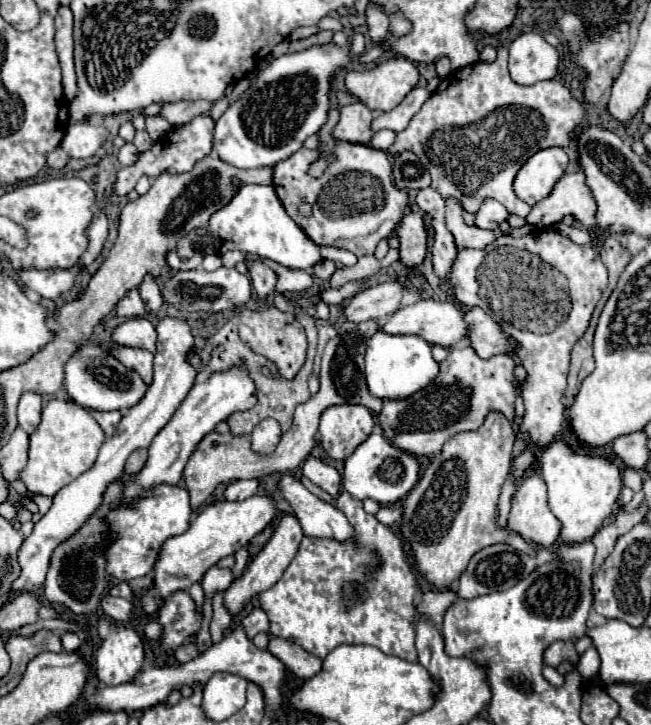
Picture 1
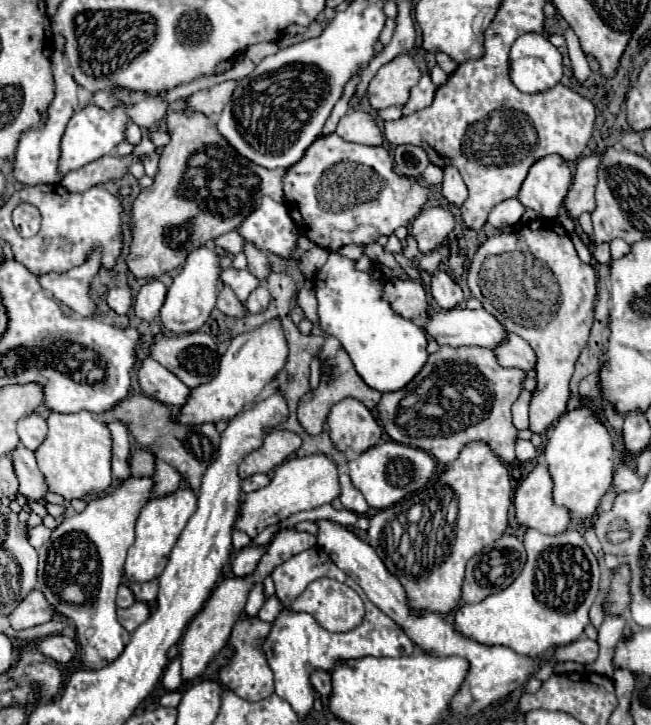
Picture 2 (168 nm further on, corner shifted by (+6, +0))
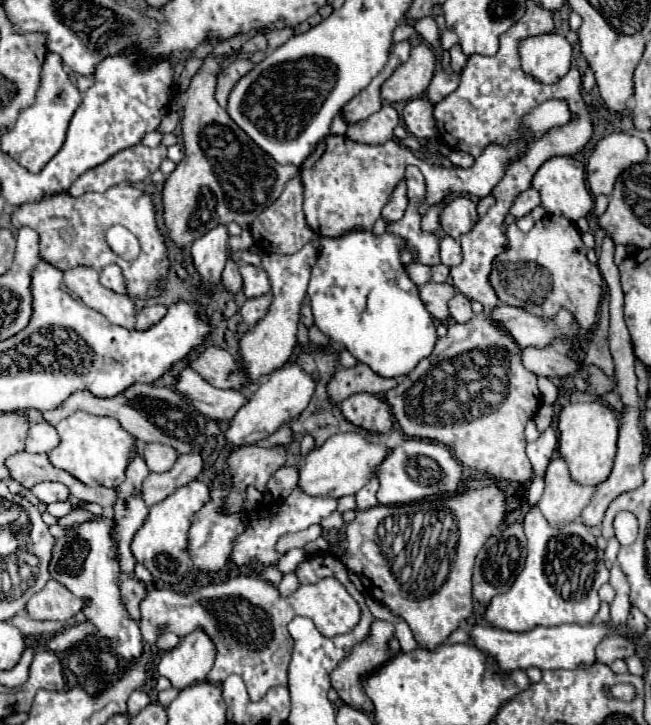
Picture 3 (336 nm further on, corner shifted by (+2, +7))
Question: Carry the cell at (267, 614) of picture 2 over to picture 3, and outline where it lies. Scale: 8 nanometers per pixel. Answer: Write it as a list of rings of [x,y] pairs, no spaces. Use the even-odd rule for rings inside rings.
[[[285,574],[283,580],[281,580],[281,584],[277,586],[277,590],[279,590],[281,596],[289,596],[289,594],[293,594],[297,588],[299,588],[299,582],[297,582],[295,574]]]

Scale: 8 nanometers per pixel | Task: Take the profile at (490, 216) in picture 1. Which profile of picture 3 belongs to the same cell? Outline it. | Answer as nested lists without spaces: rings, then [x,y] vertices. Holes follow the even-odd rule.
[[[529,188],[529,190],[525,190],[521,196],[517,196],[517,200],[513,200],[513,204],[511,204],[511,208],[509,208],[509,214],[515,216],[515,218],[521,218],[521,216],[529,214],[529,212],[531,212],[535,206],[539,206],[539,204],[541,204],[541,200],[539,200],[537,190]]]

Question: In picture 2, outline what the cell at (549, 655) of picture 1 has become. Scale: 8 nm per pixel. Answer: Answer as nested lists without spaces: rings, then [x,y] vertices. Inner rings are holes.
[[[581,637],[569,645],[563,645],[555,651],[557,659],[569,659],[569,661],[577,661],[577,663],[583,663],[583,665],[589,665],[597,659],[597,651],[599,651],[599,645],[597,641],[591,641],[587,637]]]

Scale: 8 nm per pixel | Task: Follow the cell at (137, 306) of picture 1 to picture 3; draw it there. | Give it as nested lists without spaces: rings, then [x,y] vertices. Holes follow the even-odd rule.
[[[107,266],[103,272],[101,272],[101,284],[117,294],[125,294],[127,286],[125,286],[125,278],[121,274],[121,268],[119,266]]]

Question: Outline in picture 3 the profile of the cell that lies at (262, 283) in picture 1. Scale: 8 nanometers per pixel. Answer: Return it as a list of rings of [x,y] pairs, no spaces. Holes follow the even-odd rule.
[[[267,292],[265,296],[257,296],[257,298],[245,300],[245,304],[241,306],[241,316],[243,316],[243,320],[245,320],[249,326],[253,326],[259,318],[265,316],[265,312],[269,310],[271,300],[273,300],[273,294],[271,294],[271,292]]]

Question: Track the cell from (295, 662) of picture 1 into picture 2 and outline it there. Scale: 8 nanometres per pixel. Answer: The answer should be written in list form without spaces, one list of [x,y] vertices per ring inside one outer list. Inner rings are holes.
[[[315,671],[313,673],[313,679],[311,679],[315,691],[323,697],[329,697],[331,695],[331,675],[325,673],[325,671]]]

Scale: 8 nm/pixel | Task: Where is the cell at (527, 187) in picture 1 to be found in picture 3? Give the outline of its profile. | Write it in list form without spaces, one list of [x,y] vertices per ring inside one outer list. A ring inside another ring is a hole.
[[[553,156],[553,160],[547,160],[535,172],[531,186],[537,188],[537,192],[541,196],[541,206],[549,214],[565,216],[565,218],[575,222],[575,220],[587,216],[593,208],[593,198],[585,186],[585,164],[571,158],[571,156]]]

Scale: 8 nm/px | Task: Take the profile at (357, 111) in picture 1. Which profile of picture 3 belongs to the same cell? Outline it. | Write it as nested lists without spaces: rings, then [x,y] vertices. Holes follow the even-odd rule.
[[[383,104],[383,108],[379,112],[375,112],[373,116],[361,120],[361,124],[349,124],[347,126],[347,138],[355,140],[355,142],[363,142],[363,144],[385,144],[393,138],[393,128],[399,124],[399,114],[391,104]]]

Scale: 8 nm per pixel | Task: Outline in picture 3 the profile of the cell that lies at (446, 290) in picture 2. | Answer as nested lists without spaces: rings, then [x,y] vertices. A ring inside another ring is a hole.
[[[455,292],[453,300],[449,300],[449,312],[455,318],[455,322],[467,322],[473,316],[473,312],[471,312],[471,300],[465,294]]]

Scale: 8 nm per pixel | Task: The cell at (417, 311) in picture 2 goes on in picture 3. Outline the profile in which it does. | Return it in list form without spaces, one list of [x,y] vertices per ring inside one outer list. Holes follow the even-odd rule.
[[[427,282],[423,286],[419,286],[419,296],[425,304],[425,308],[429,310],[429,314],[437,320],[445,320],[449,316],[447,310],[447,302],[449,298],[455,294],[455,288],[449,284],[435,284],[435,282]]]

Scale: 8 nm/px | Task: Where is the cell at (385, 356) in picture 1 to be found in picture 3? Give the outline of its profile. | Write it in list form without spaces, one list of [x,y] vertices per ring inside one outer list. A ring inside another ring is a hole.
[[[353,230],[339,238],[321,238],[317,264],[313,266],[307,288],[317,328],[331,340],[343,344],[359,362],[367,364],[373,372],[385,378],[399,378],[413,372],[419,360],[433,352],[437,342],[433,318],[425,310],[417,294],[417,286],[409,280],[405,266],[399,260],[401,244],[403,242],[393,234],[385,232],[375,236],[365,230]]]

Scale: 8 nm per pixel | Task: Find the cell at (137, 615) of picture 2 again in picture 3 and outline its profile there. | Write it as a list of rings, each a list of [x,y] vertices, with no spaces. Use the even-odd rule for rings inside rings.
[[[239,576],[239,578],[229,580],[229,582],[217,582],[217,584],[207,584],[207,586],[195,588],[189,594],[179,594],[179,592],[163,590],[163,588],[151,588],[147,592],[145,600],[141,600],[139,628],[141,628],[143,640],[151,646],[157,642],[157,628],[161,624],[165,624],[167,630],[175,632],[177,636],[187,636],[195,628],[203,628],[217,646],[215,666],[209,672],[207,680],[213,682],[213,684],[221,684],[229,674],[239,674],[243,678],[245,686],[247,686],[249,698],[259,700],[261,696],[265,696],[265,692],[269,688],[287,686],[287,666],[289,666],[291,648],[293,648],[291,636],[287,632],[287,624],[295,616],[311,618],[313,624],[317,626],[317,630],[321,630],[323,636],[331,638],[331,636],[351,632],[361,618],[361,608],[337,578],[323,578],[317,584],[299,586],[297,592],[293,592],[293,596],[283,598],[283,596],[279,596],[279,592],[273,584],[269,584],[261,578],[257,578],[257,576]]]

